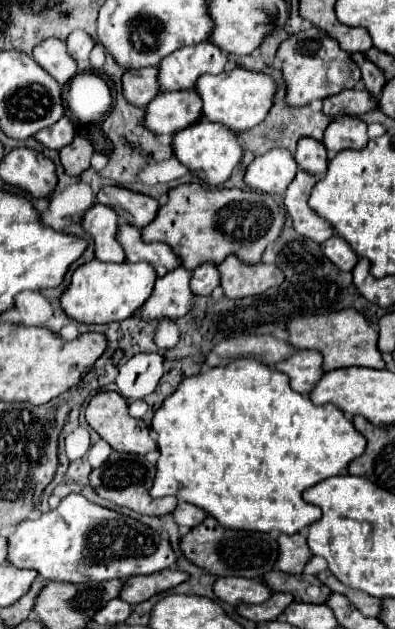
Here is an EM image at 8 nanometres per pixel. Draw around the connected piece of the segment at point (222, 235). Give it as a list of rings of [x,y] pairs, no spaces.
[[[191,183],[169,189],[167,203],[159,207],[157,217],[141,231],[141,237],[147,243],[161,241],[171,245],[175,255],[181,257],[181,265],[185,269],[197,269],[203,263],[219,265],[227,255],[235,255],[239,257],[239,261],[253,265],[259,263],[265,247],[279,237],[283,223],[285,223],[285,215],[281,215],[279,205],[273,201],[271,195],[263,195],[257,191],[241,191],[241,189],[207,189],[197,183]]]

